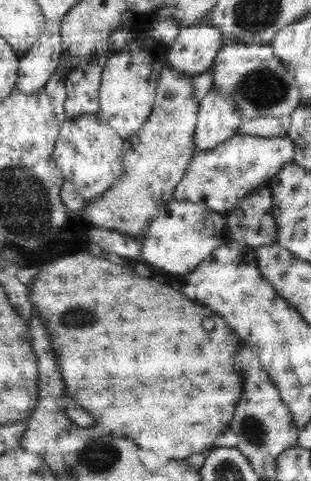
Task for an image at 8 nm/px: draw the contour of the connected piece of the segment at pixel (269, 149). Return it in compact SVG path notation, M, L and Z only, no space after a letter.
M236 134L212 149L195 152L189 161L182 181L175 189L176 200L204 203L208 208L224 215L236 207L236 203L268 185L284 163L295 159L295 143L284 137L256 137Z

